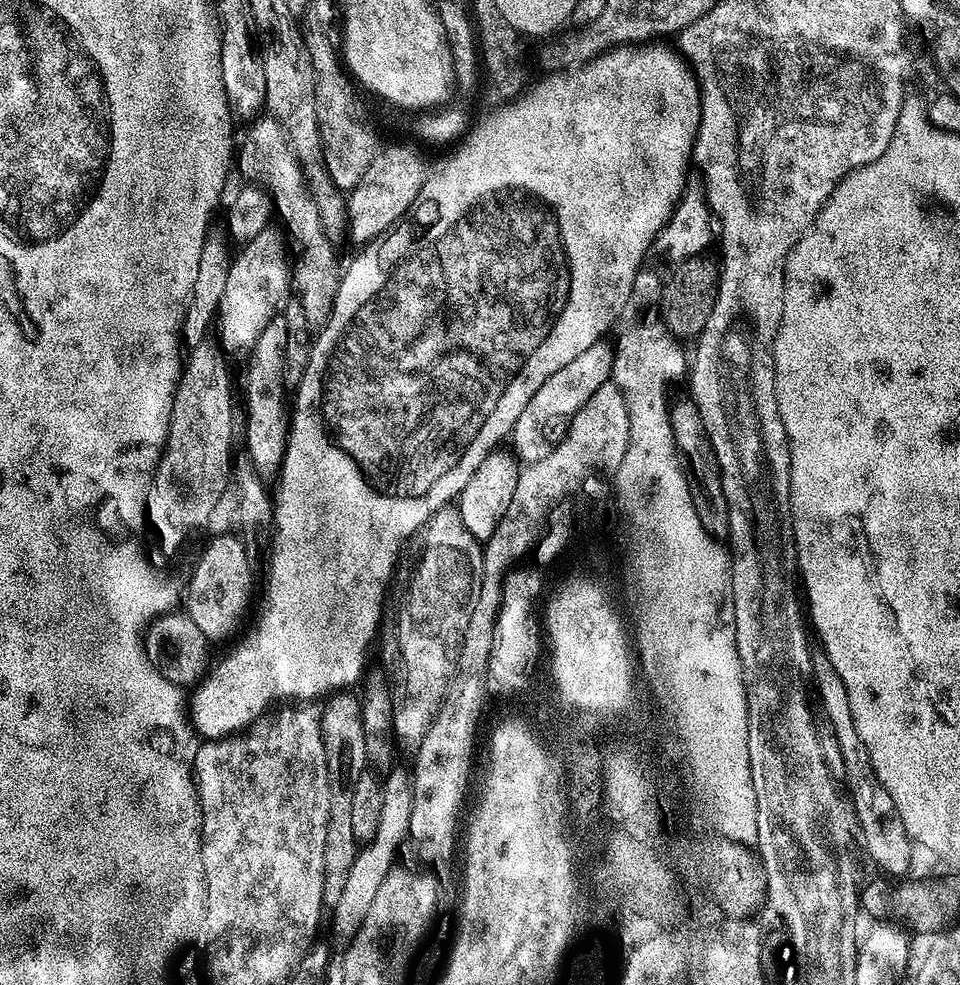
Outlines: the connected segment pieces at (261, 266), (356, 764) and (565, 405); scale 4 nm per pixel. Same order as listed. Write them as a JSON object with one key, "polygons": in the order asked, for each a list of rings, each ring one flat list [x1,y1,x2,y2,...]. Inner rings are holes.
{"polygons":[[[271,227,264,228,258,238,243,245,240,252,231,257,226,274,226,287,218,302,214,332,225,353,247,353,254,346,258,334,289,303,290,274,287,261,280,254,280,240]],[[336,694,320,712,322,742,326,746,326,766,330,774,330,822,326,826,326,878,324,879,325,905,334,906,342,889,346,886,358,843,354,836,352,815,355,782,358,776,369,767,366,737,363,734,361,701,352,694]],[[603,340,590,346,585,353,578,354,569,365,556,370,535,391,525,409,518,414,518,421,515,422,510,433,510,440,520,440,520,444,528,444,528,440,536,440,536,432,541,432,540,420,553,420,562,416,570,418,574,413,585,409,590,395,611,379,612,362,613,347]]]}

